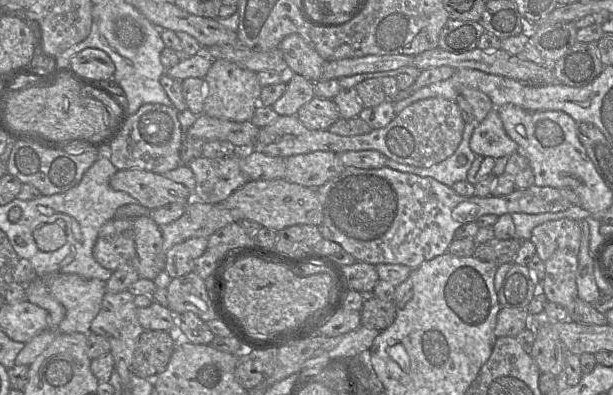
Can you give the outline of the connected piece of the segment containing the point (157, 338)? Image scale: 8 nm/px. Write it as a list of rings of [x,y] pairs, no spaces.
[[[144,330],[133,353],[131,373],[140,378],[155,378],[166,369],[176,344],[175,333]]]

